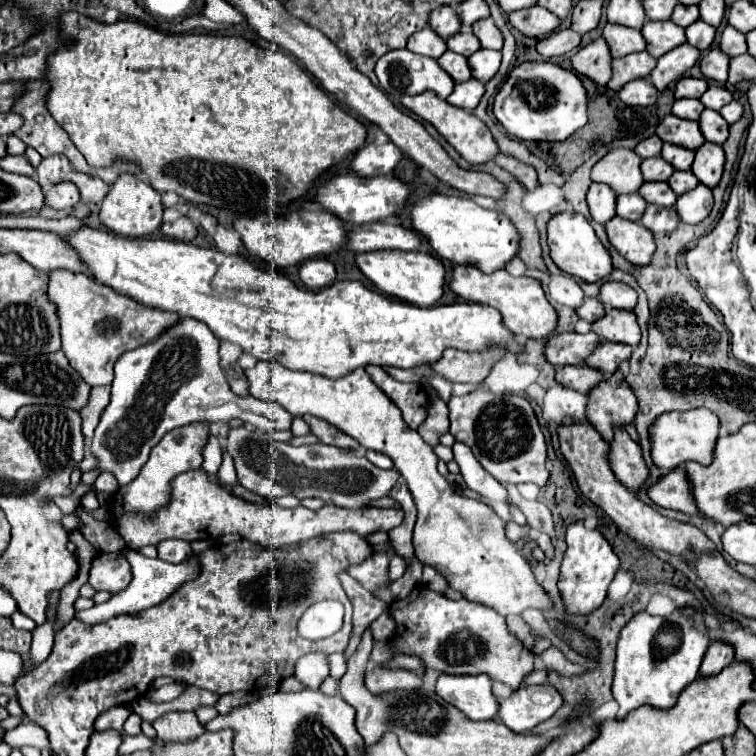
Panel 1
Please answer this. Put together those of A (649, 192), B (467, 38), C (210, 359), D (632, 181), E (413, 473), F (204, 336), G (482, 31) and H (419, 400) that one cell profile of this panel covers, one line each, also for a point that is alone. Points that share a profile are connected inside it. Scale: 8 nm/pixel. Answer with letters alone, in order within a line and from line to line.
A
B
C F
D
E
G
H

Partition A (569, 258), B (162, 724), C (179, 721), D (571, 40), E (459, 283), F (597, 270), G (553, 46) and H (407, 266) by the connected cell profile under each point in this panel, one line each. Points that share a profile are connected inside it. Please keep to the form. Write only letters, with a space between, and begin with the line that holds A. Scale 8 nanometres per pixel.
A F
B C
D G
E
H

